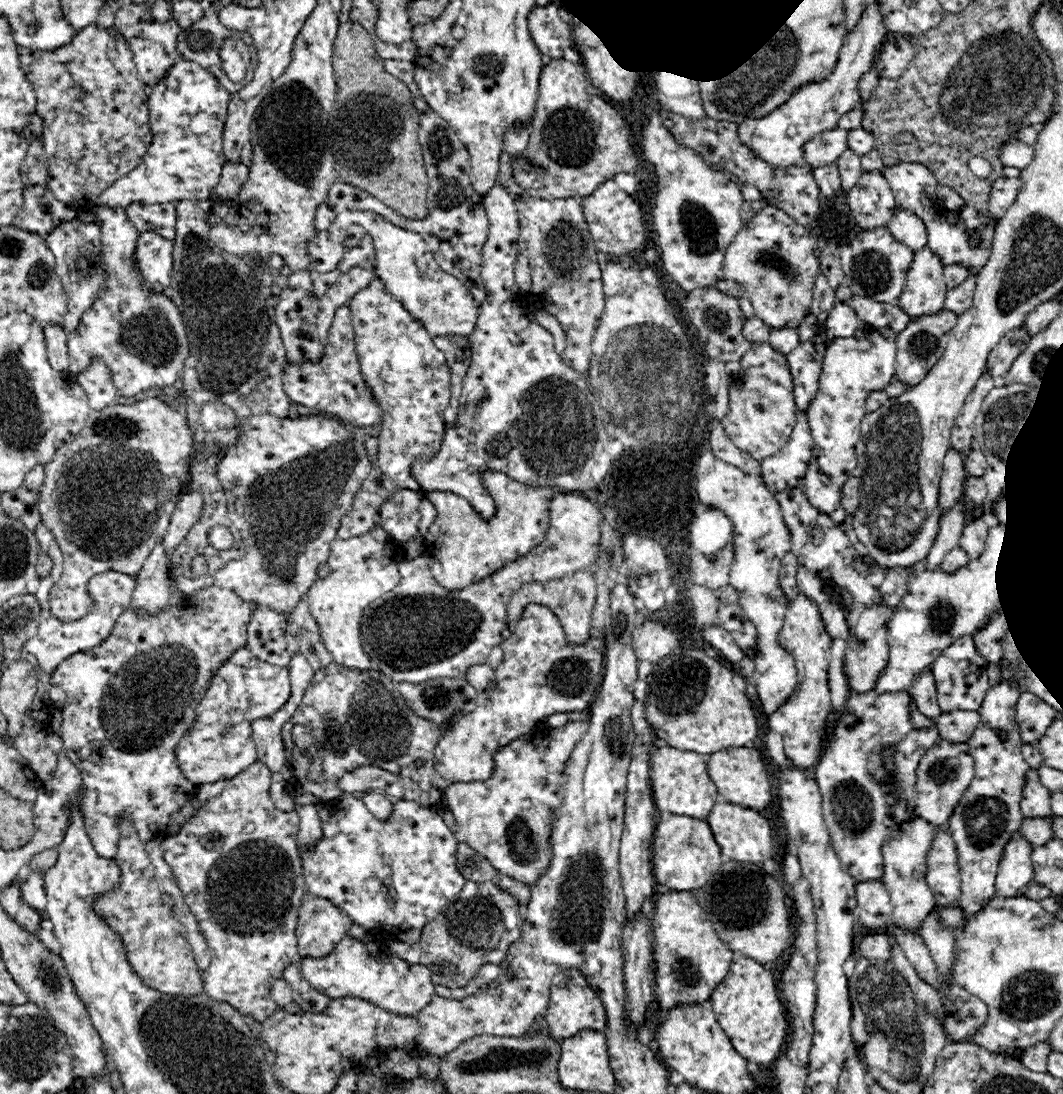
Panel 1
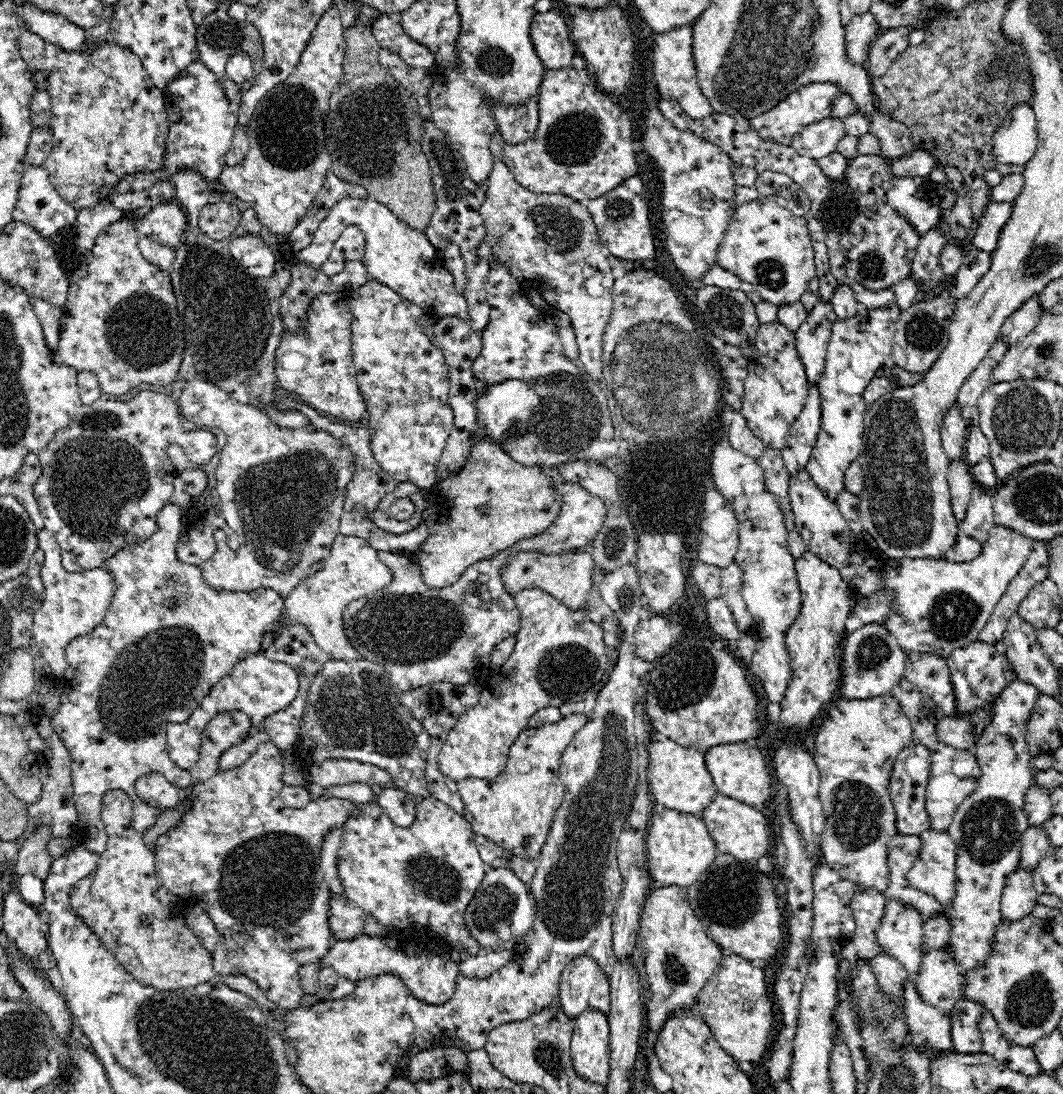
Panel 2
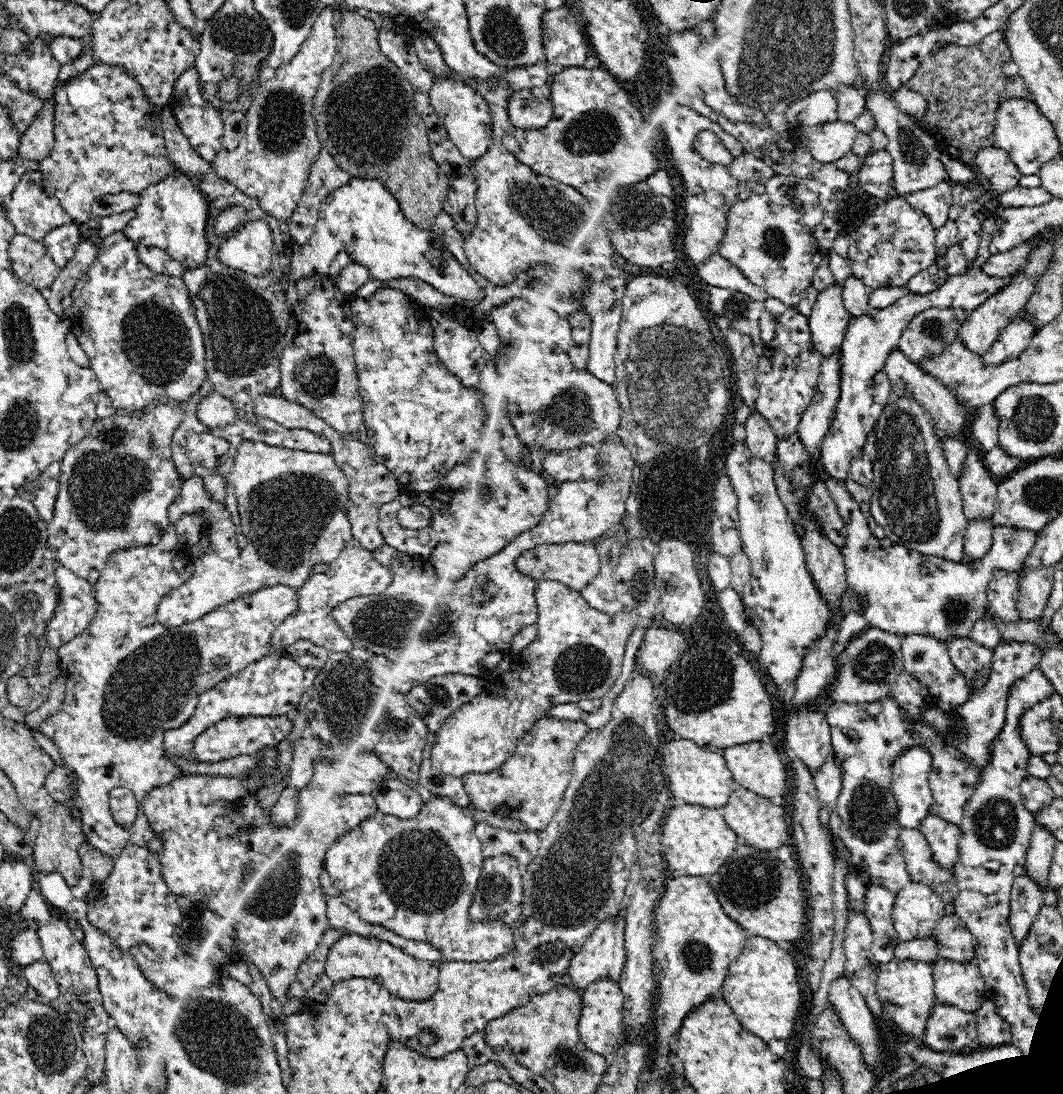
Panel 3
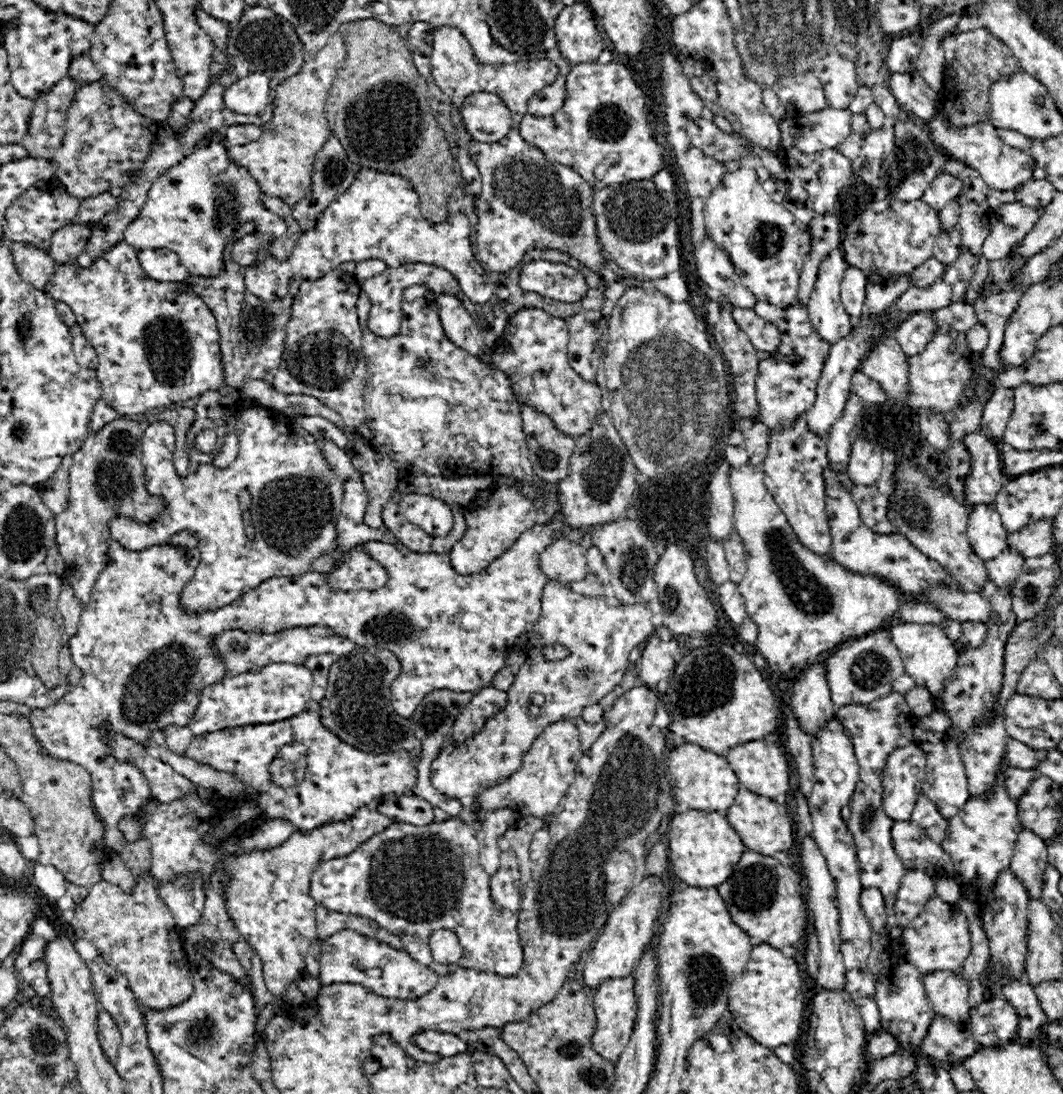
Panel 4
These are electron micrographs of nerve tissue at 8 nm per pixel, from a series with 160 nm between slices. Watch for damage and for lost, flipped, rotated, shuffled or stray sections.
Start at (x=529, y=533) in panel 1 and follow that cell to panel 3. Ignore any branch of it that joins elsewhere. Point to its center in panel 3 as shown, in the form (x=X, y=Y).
(x=508, y=501)

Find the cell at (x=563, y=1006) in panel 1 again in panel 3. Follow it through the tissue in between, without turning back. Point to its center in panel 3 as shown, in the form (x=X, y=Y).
(x=602, y=956)

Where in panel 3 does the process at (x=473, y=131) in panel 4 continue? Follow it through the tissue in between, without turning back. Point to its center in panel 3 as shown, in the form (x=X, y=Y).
(x=466, y=113)

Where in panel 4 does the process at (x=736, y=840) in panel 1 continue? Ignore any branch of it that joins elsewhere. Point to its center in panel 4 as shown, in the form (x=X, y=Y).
(x=766, y=827)

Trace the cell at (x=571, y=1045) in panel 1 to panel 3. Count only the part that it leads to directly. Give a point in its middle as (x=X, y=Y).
(x=601, y=1024)

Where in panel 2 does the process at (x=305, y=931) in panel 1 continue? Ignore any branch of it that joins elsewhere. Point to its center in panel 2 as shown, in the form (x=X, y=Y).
(x=347, y=917)

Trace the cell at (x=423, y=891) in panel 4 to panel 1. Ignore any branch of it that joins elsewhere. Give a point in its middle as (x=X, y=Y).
(x=396, y=874)

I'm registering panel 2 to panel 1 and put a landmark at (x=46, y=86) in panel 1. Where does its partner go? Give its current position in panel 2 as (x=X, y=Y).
(x=52, y=76)

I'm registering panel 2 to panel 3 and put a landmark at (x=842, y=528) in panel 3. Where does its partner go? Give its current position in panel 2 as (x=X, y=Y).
(x=841, y=528)

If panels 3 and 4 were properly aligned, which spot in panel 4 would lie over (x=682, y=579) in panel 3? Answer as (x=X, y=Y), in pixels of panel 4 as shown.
(x=674, y=584)

